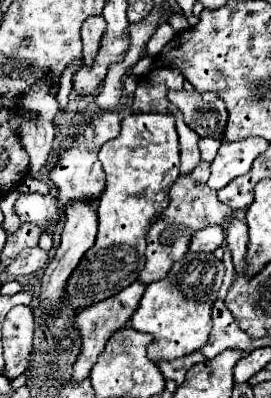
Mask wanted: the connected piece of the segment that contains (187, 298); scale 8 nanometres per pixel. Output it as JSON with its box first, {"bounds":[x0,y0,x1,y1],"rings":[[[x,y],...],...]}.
{"bounds":[131,253,225,359],"rings":[[[187,253],[185,261],[177,261],[173,269],[169,269],[169,277],[151,283],[143,297],[141,305],[133,313],[131,325],[135,331],[151,333],[153,343],[147,353],[149,359],[177,359],[187,353],[201,349],[211,331],[211,309],[217,299],[225,267],[213,253]]]}

